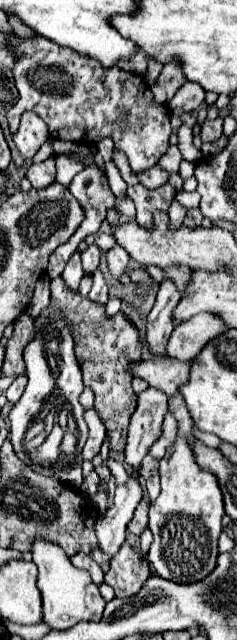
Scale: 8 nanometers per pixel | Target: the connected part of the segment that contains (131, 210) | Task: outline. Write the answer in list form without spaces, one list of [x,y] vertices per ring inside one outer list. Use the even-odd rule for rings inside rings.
[[[125,197],[125,199],[117,199],[115,209],[117,209],[125,219],[129,219],[129,221],[135,219],[135,203],[133,203],[129,197]]]

